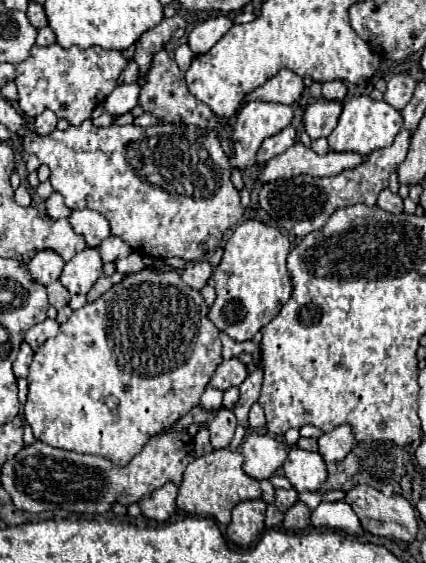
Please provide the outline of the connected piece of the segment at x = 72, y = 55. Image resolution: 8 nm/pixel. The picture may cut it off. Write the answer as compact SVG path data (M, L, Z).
M52 44L52 46L34 46L32 54L28 60L20 62L16 66L16 86L18 86L18 108L26 118L36 118L38 114L42 114L44 110L52 110L58 118L68 120L72 126L80 126L84 120L90 118L90 112L104 102L104 98L116 88L116 80L122 74L122 70L126 68L128 58L122 56L120 50L104 50L100 46L92 46L92 48L78 48L78 46L70 46L70 48L62 48L60 44Z

